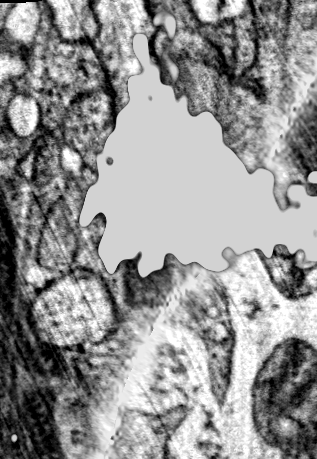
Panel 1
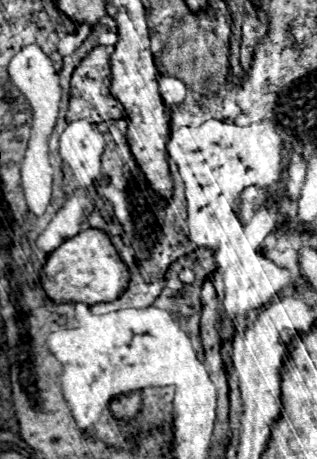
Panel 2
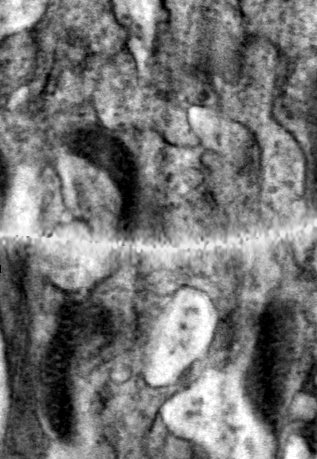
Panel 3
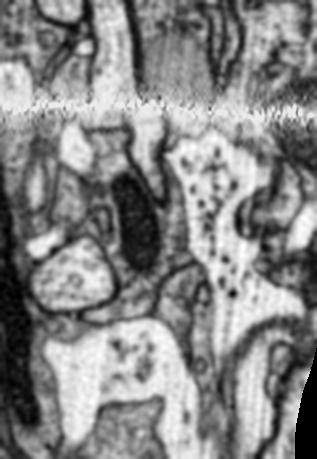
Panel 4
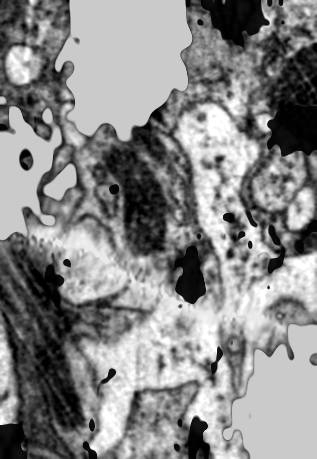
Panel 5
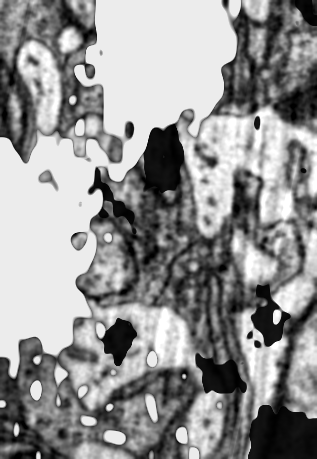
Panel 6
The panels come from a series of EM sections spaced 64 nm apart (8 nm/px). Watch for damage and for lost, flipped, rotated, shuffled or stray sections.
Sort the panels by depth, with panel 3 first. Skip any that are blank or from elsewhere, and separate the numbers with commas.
3, 1, 5, 4, 2, 6

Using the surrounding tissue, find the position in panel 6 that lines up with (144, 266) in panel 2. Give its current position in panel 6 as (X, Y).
(152, 258)

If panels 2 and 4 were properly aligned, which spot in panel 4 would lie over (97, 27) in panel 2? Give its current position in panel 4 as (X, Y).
(79, 36)

